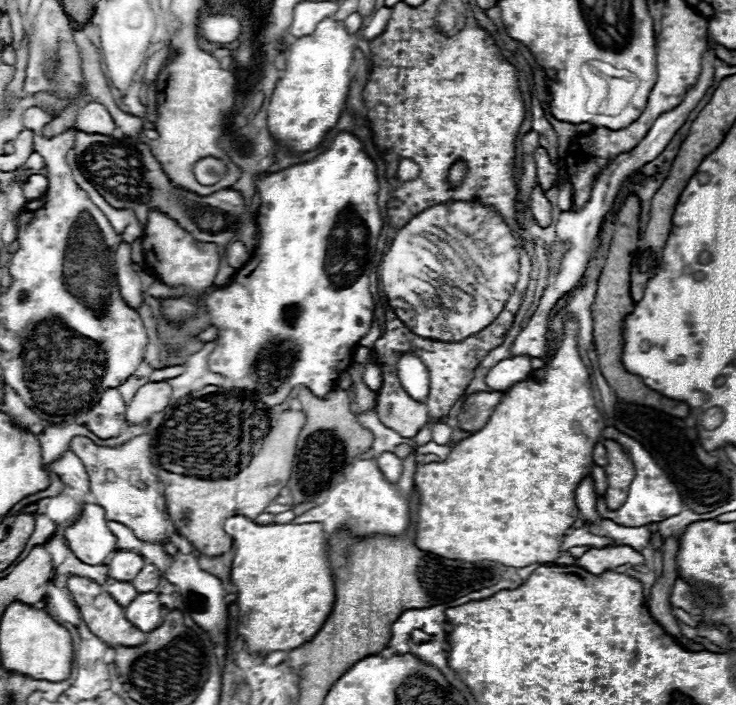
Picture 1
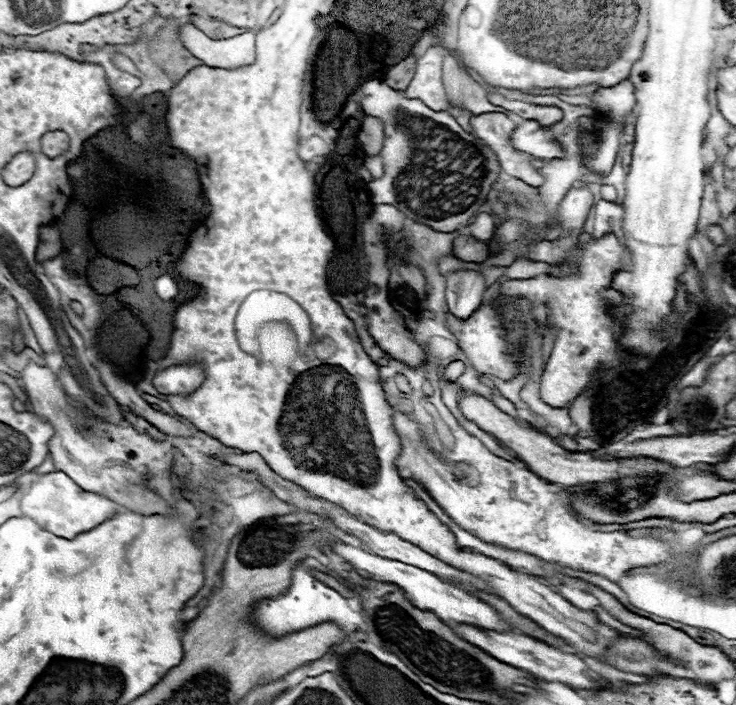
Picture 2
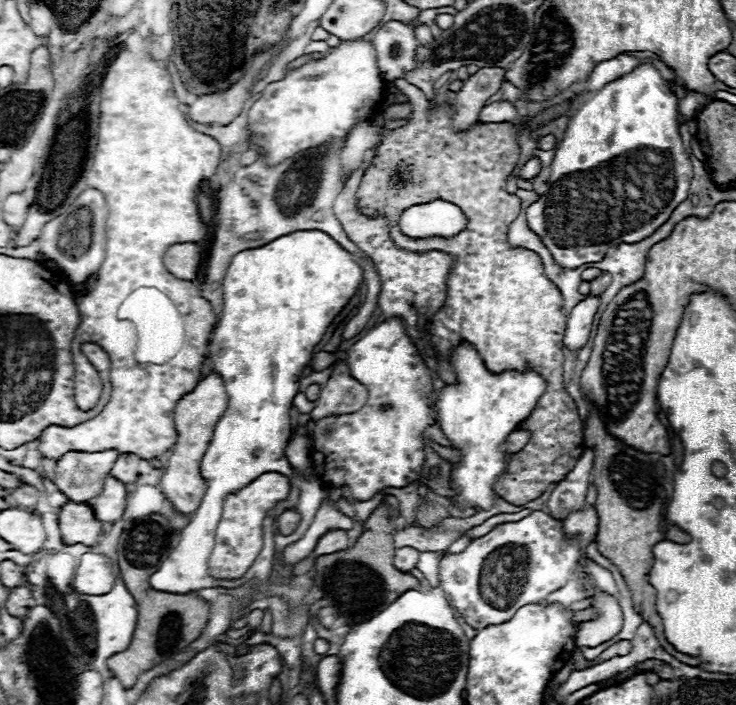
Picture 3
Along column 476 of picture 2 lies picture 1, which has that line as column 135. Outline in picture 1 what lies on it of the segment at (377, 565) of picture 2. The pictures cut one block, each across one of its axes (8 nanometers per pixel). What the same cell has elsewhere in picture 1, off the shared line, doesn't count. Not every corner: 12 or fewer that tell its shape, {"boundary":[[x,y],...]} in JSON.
{"boundary":[[156,592],[138,594],[124,610],[142,632],[162,624]]}

